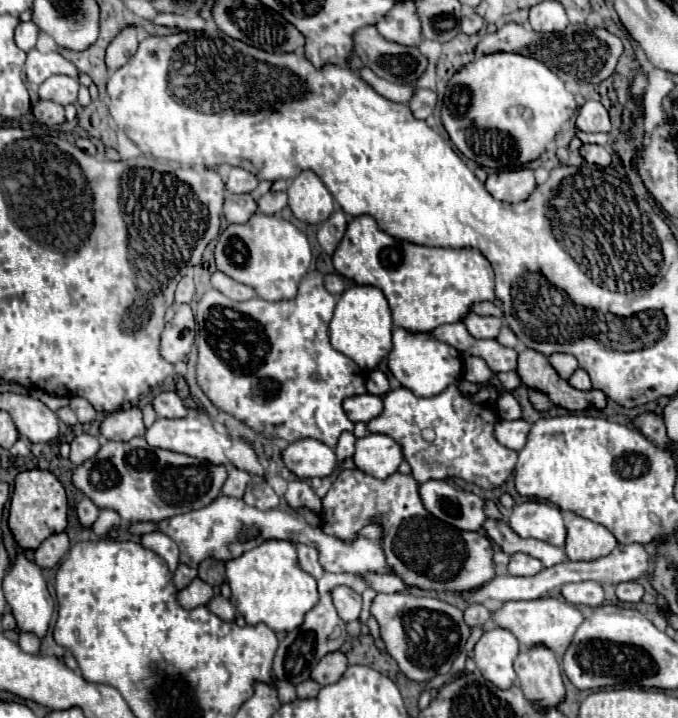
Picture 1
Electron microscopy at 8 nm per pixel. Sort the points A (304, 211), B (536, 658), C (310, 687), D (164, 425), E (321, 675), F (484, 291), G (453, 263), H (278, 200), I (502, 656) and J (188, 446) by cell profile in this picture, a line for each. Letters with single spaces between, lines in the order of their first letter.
A
B
C
D J
E
F G
H
I

